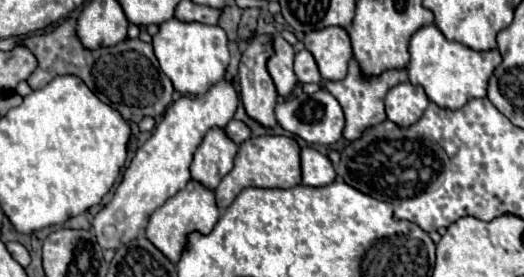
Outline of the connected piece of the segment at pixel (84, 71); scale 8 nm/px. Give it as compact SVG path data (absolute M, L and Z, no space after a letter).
M67 18L53 32L27 36L25 46L39 60L37 70L27 80L27 84L33 90L47 86L55 76L75 74L85 80L91 92L95 92L103 102L111 104L115 110L121 112L125 120L131 120L131 122L139 122L143 116L161 116L165 108L171 104L171 96L175 92L173 84L159 68L159 62L153 54L151 44L145 44L139 38L135 40L127 38L111 48L89 50L81 44L77 36L77 20Z

